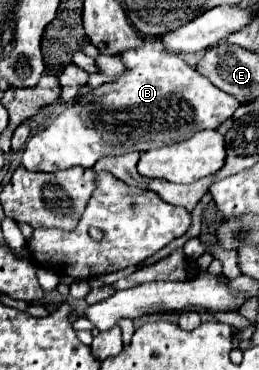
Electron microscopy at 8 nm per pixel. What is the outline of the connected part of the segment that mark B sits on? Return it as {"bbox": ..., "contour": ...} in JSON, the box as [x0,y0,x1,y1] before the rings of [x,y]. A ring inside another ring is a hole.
{"bbox":[22,38,240,172],"contour":[[[160,38],[146,40],[146,46],[140,50],[128,50],[122,54],[124,64],[128,66],[126,74],[120,74],[118,82],[104,84],[76,100],[76,104],[68,106],[48,128],[34,134],[22,152],[22,166],[32,172],[58,172],[74,166],[92,168],[96,160],[104,156],[120,156],[128,152],[148,152],[152,148],[176,144],[188,140],[192,134],[200,130],[216,130],[222,122],[232,118],[240,102],[236,98],[224,94],[214,88],[208,78],[190,68],[178,54],[170,54]]]}

